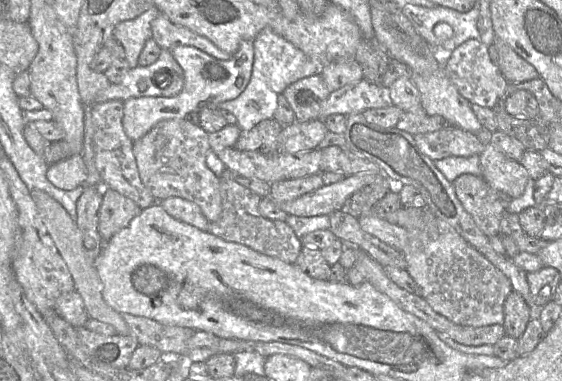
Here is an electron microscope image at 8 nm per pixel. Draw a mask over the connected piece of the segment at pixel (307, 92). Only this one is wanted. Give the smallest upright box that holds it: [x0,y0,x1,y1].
[282,74,330,123]

